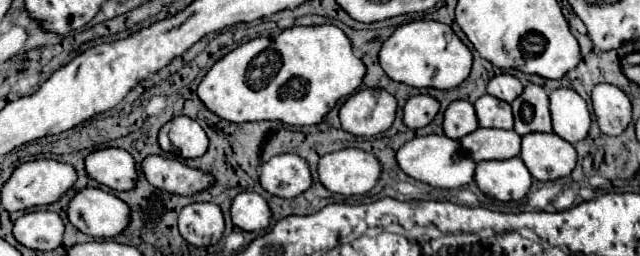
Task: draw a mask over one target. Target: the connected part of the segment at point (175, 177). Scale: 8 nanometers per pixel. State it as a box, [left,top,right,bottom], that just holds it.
[141,156,213,196]

